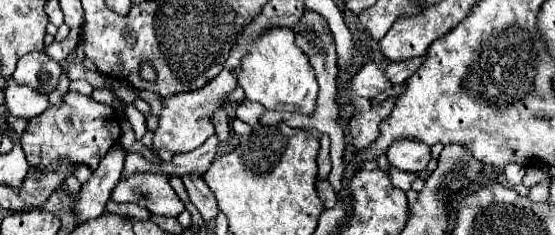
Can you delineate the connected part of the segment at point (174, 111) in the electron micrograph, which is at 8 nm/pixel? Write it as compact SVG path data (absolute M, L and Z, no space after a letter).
M237 42L237 46L233 46L233 50L229 52L229 58L225 62L225 68L221 70L221 74L217 78L213 78L211 82L207 82L203 88L195 90L195 92L183 92L177 96L169 96L163 100L163 110L159 114L159 128L153 134L153 152L159 154L159 150L169 150L171 154L181 154L181 152L191 152L195 148L199 148L211 134L215 134L213 124L211 124L211 112L215 112L217 108L221 108L221 100L225 98L227 92L231 92L233 88L237 88L237 74L239 74L239 60L241 56L245 56L247 52L247 44Z

